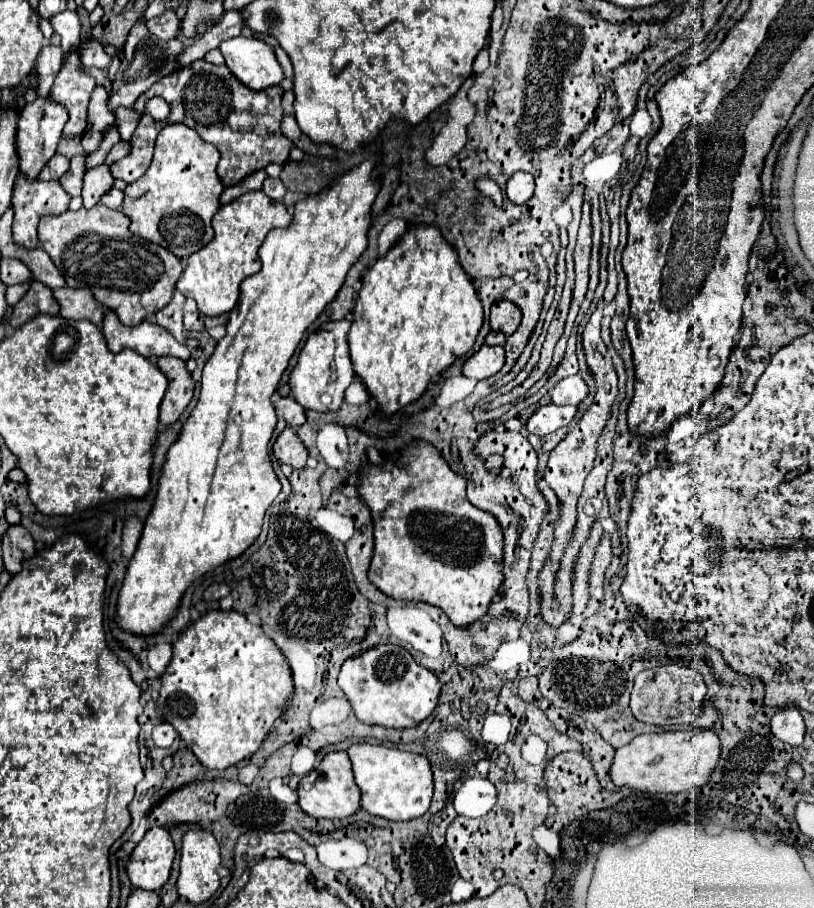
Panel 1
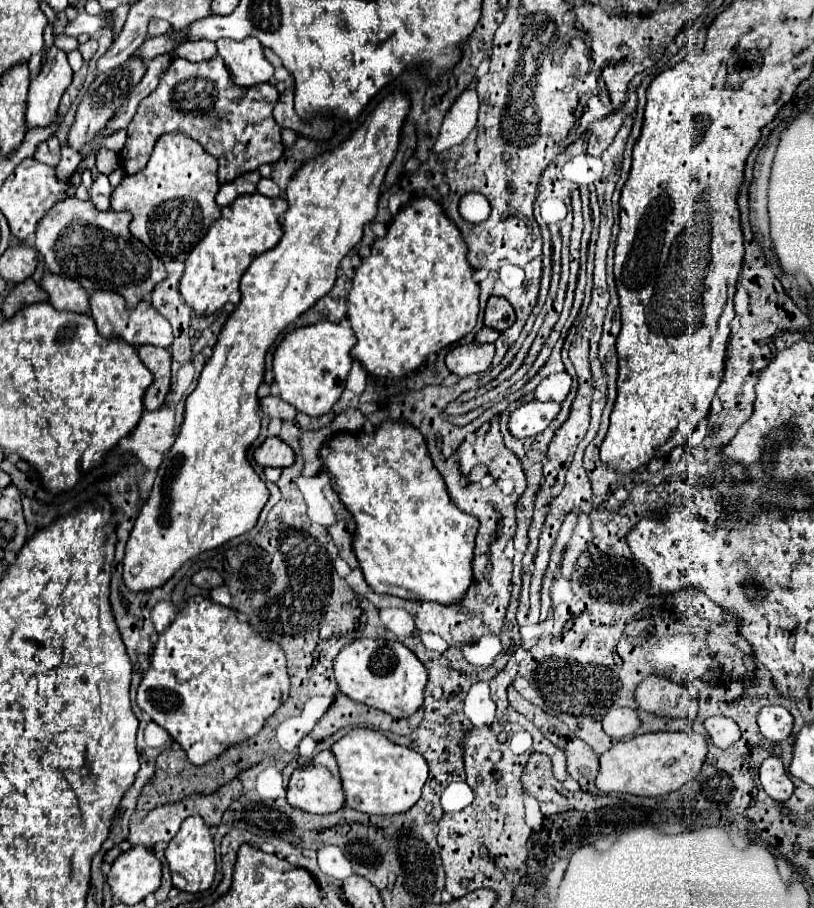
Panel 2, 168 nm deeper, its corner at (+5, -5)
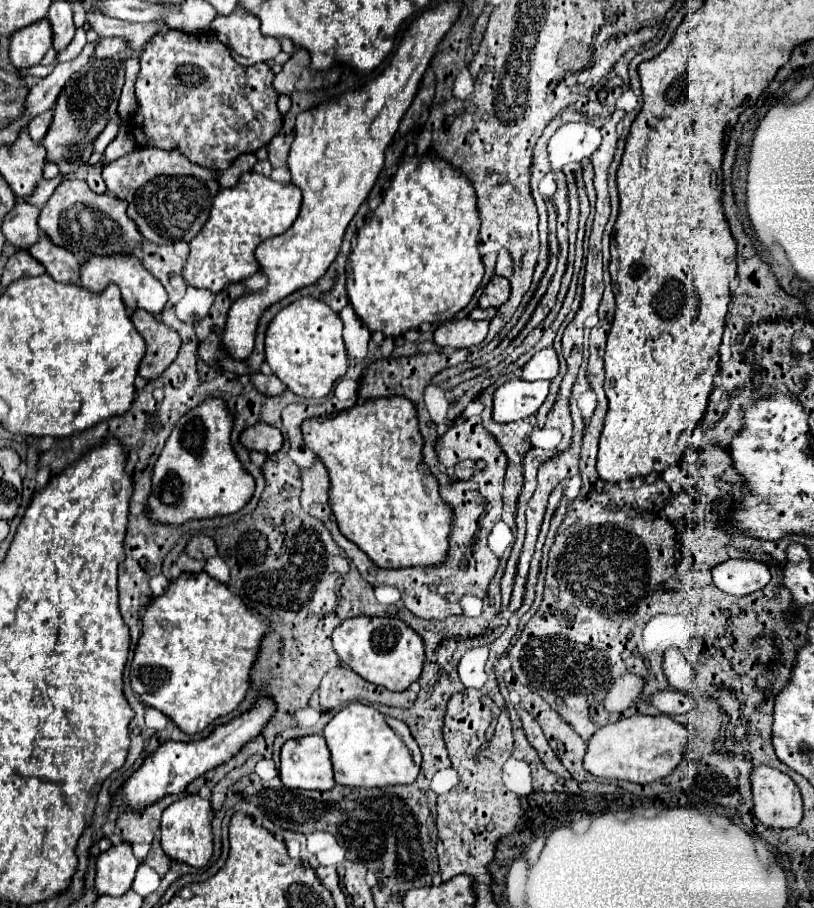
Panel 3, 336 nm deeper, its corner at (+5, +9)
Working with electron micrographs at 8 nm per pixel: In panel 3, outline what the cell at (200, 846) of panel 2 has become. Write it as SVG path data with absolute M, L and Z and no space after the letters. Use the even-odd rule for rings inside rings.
M190 794L182 800L176 800L174 804L170 804L164 814L162 814L162 850L166 852L168 858L176 860L176 862L184 862L192 868L204 868L210 858L212 858L212 850L214 850L214 842L212 842L212 806L210 800L200 798L198 794Z

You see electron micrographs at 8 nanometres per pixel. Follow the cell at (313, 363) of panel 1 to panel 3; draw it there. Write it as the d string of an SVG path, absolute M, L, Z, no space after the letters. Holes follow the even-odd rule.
M300 298L280 310L266 332L266 362L298 396L324 398L346 374L348 356L342 340L342 320L316 298Z

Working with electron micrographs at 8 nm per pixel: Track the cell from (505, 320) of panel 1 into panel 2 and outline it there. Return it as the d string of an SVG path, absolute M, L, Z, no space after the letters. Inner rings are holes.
M490 296L486 304L486 314L484 314L484 324L488 328L494 328L498 332L504 332L508 326L514 322L514 308L506 298L500 296Z

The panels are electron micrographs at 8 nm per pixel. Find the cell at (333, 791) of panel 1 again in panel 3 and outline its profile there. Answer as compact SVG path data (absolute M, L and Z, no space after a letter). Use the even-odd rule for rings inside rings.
M324 736L288 740L280 754L280 780L288 788L332 790L336 782Z

